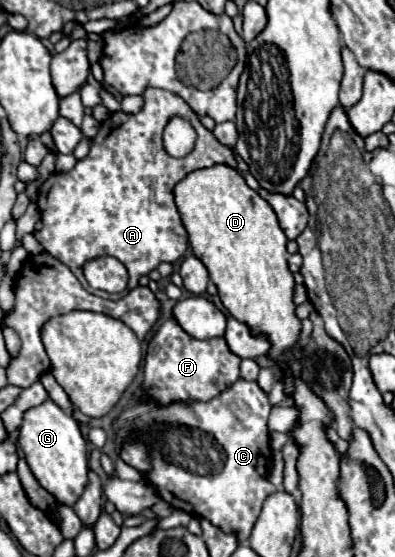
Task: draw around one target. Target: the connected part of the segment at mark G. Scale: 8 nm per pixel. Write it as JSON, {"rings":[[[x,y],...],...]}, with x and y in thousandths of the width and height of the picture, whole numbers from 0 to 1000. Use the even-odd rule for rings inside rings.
{"rings":[[[129,716],[63,738],[58,763],[48,770],[48,799],[63,813],[63,824],[109,878],[119,878],[144,903],[185,910],[200,889],[220,871],[220,806],[205,781],[200,759],[175,749],[154,731]]]}

